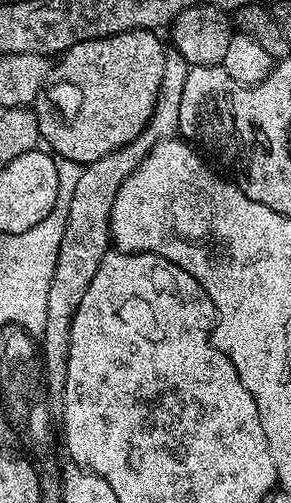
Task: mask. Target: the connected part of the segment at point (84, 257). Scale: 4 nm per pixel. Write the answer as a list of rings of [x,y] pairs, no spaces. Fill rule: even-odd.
[[[169,50],[164,57],[162,69],[162,81],[159,82],[158,97],[155,99],[154,113],[151,114],[150,121],[146,129],[134,139],[128,142],[122,149],[115,150],[114,153],[107,154],[106,157],[99,158],[98,161],[87,164],[80,172],[77,188],[70,199],[67,211],[66,232],[63,233],[62,245],[59,246],[58,261],[51,278],[49,296],[46,299],[46,325],[43,335],[38,339],[38,351],[44,354],[44,379],[48,382],[48,391],[56,397],[63,396],[66,385],[66,361],[68,360],[68,350],[70,349],[70,325],[72,324],[74,313],[82,303],[83,294],[90,287],[94,279],[98,266],[107,255],[110,249],[111,235],[109,233],[109,215],[112,212],[114,197],[126,177],[136,171],[137,166],[149,155],[150,149],[162,140],[173,139],[180,130],[179,110],[182,107],[183,86],[186,85],[186,77],[190,70],[190,65],[176,50]]]

